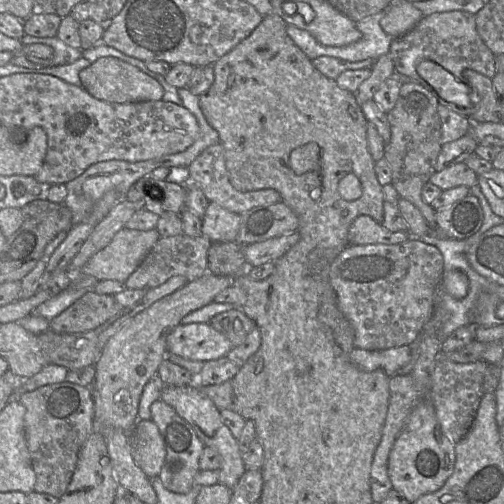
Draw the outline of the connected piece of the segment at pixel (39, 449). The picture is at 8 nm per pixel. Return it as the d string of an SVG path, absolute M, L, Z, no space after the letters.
M65 381L59 384L43 386L32 392L25 391L19 398L18 402L21 403L26 409L26 413L24 417L24 430L25 430L25 438L27 442L27 447L28 447L30 457L31 457L32 467L36 475L34 491L39 492L39 493L49 494L60 499L65 494L67 487L72 479L72 476L74 474L74 471L77 465L79 452L82 446L84 445L84 443L86 442L87 438L94 431L95 406L94 406L94 401L92 397L91 387L83 387L83 386Z

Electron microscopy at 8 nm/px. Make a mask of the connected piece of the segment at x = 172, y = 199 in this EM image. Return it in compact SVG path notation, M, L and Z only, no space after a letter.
M149 175L138 180L134 185L142 181L141 202L143 209L146 209L158 216L164 213L180 214L185 208L186 186L181 183L170 182L167 180L158 180Z

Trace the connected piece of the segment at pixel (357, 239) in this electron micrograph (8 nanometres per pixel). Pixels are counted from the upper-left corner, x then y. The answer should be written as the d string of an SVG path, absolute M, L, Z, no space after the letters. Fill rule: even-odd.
M367 215L358 216L348 231L349 245L398 244L407 240L408 231L391 232Z

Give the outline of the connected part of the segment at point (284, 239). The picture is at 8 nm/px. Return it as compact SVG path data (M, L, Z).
M298 230L262 242L242 247L248 267L256 267L267 262L275 262L299 240Z

